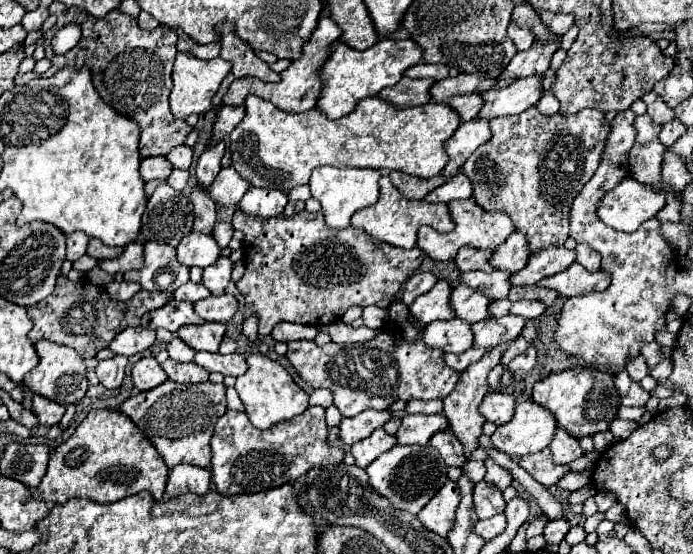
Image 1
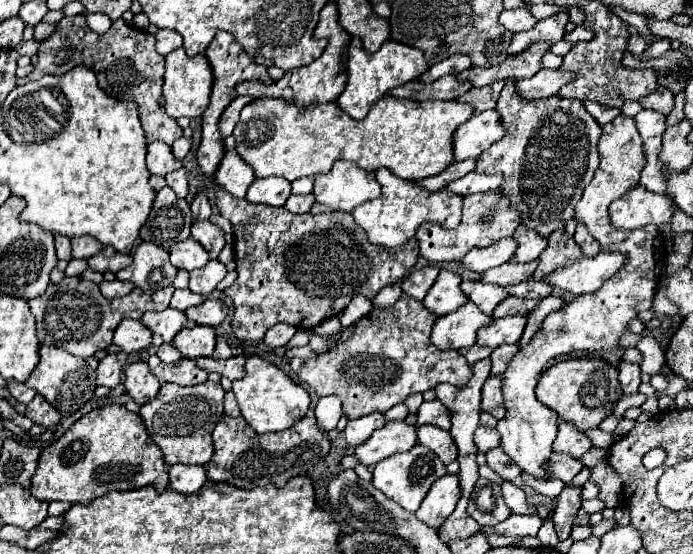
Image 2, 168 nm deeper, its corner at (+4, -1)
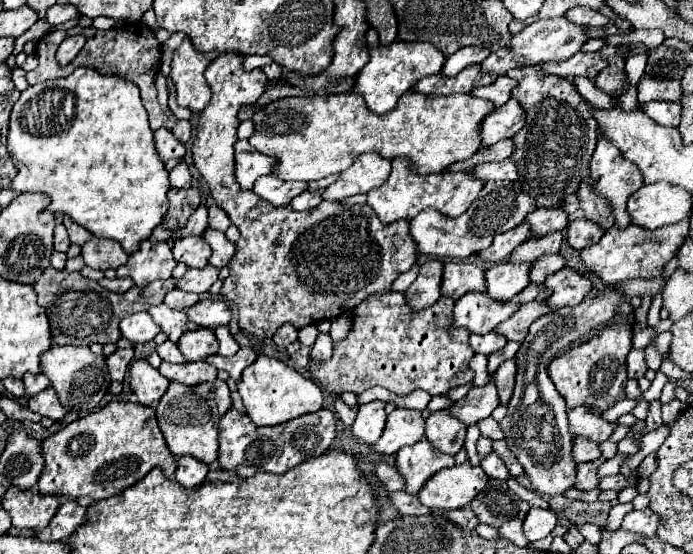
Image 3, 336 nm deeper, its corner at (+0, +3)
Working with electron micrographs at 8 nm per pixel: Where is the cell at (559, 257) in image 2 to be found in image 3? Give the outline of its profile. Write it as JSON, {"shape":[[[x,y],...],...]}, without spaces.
{"shape":[[[578,216],[566,228],[566,242],[568,242],[570,248],[582,250],[586,246],[596,244],[602,234],[604,232],[602,232],[602,228],[598,228],[598,224],[594,224],[594,222]]]}

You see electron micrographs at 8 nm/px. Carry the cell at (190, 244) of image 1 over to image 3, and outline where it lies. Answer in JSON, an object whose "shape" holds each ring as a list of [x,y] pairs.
{"shape":[[[186,236],[174,242],[172,256],[188,268],[204,268],[210,258],[210,246],[202,240],[202,236]]]}

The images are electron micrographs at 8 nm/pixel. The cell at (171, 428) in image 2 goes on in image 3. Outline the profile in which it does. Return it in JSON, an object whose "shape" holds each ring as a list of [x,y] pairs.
{"shape":[[[224,380],[204,382],[198,386],[170,382],[166,394],[160,398],[156,406],[156,420],[170,452],[176,458],[188,454],[204,464],[214,462],[218,458],[218,422],[230,406],[232,406],[230,390]]]}

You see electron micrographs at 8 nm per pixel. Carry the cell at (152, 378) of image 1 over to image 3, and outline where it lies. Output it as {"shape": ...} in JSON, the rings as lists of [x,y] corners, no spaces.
{"shape":[[[136,360],[130,368],[130,388],[144,406],[156,404],[166,392],[170,380],[166,380],[148,360]]]}

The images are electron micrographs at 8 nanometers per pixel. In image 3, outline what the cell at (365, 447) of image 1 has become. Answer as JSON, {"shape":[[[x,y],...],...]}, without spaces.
{"shape":[[[396,408],[388,420],[380,440],[372,446],[382,456],[396,454],[402,446],[412,446],[424,438],[424,418],[418,410]]]}

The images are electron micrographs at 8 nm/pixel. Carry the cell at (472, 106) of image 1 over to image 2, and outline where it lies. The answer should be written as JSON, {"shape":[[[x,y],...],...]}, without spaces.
{"shape":[[[494,82],[490,86],[484,86],[484,88],[470,88],[466,94],[462,94],[458,98],[458,102],[466,102],[466,104],[472,104],[476,108],[476,114],[484,112],[484,110],[492,110],[496,108],[496,100],[500,96],[500,90],[504,88],[504,82]]]}

